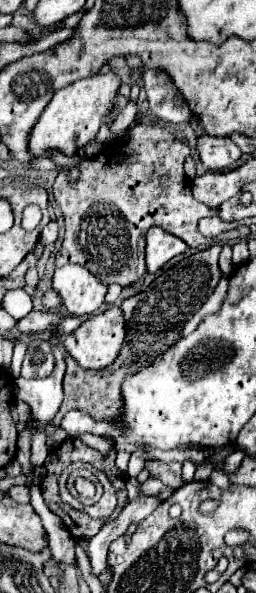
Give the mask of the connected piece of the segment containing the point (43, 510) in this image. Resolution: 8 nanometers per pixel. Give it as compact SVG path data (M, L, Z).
M32 480L26 482L28 490L30 490L30 504L36 510L36 514L42 518L44 530L48 534L48 544L54 556L54 562L62 562L62 564L72 564L76 566L76 550L74 550L74 540L72 536L66 532L66 528L62 526L62 522L46 508L40 486L34 484Z

